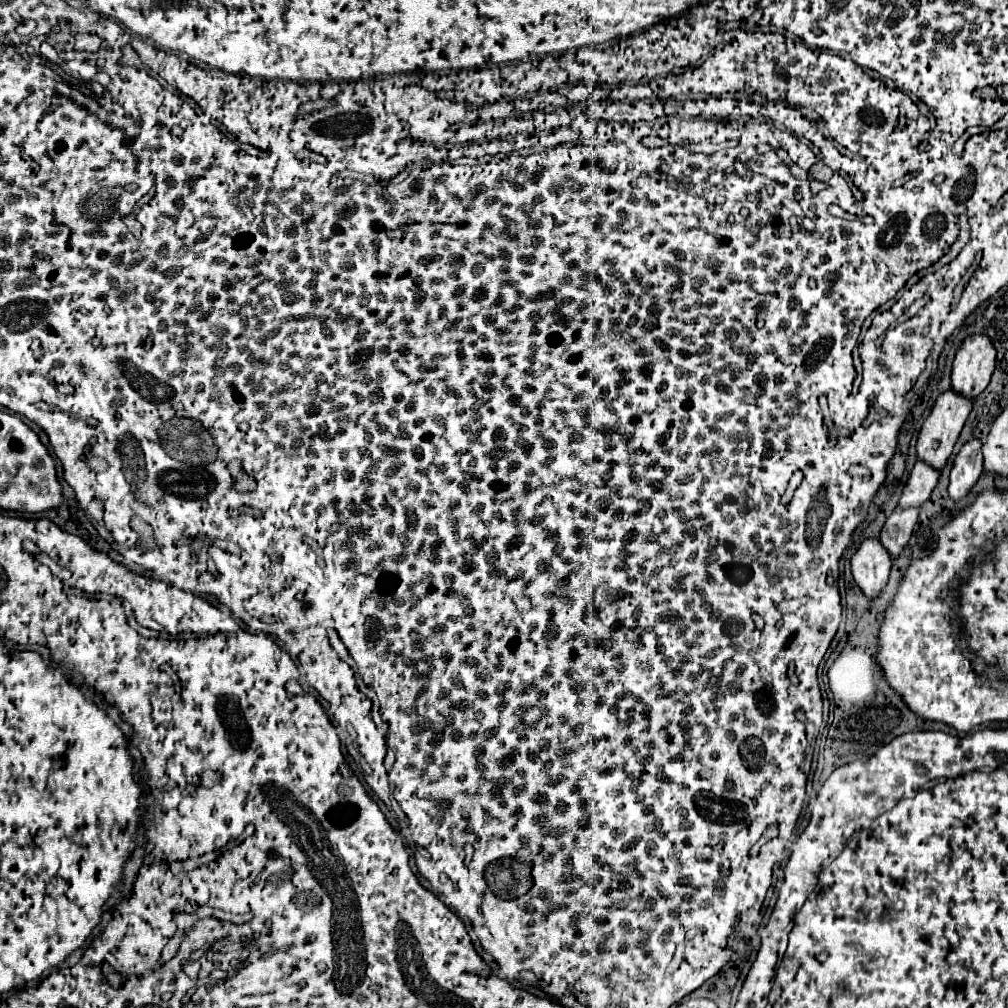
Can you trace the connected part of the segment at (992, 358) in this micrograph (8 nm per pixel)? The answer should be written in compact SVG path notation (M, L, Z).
M970 335L962 341L952 363L952 389L974 399L982 393L996 365L996 349L986 335Z

